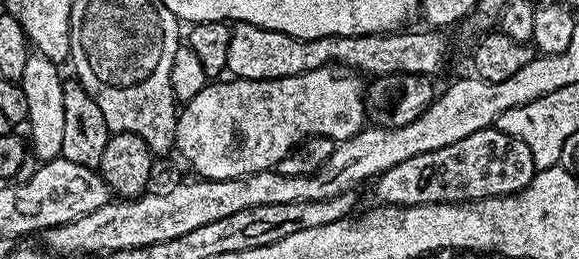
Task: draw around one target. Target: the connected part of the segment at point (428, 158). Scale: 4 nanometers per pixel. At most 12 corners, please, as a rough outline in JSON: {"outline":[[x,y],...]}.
{"outline":[[497,128],[374,178],[376,202],[428,205],[519,193],[536,175]]}

